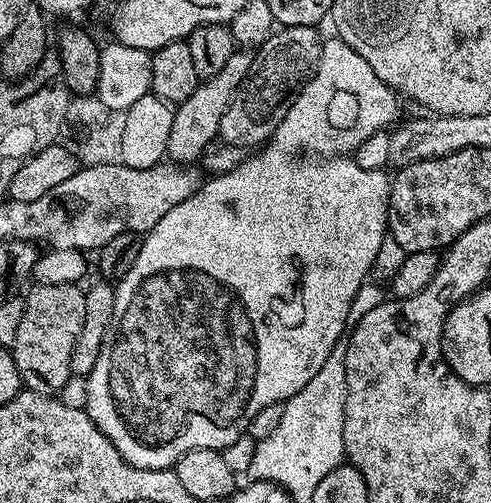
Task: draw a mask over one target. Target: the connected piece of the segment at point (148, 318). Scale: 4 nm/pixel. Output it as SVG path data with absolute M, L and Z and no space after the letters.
M337 35L327 36L322 42L322 58L318 69L310 76L310 82L298 92L292 107L288 107L288 115L284 115L280 127L276 127L270 140L257 151L251 152L251 157L240 162L235 169L211 181L210 178L203 180L191 197L172 207L172 211L168 211L168 215L164 215L164 219L160 219L160 223L156 223L156 227L149 229L142 237L136 263L132 263L128 275L117 282L114 291L116 307L112 307L112 323L108 327L108 335L104 335L96 367L92 367L84 379L86 414L92 423L96 423L96 427L100 427L100 431L104 431L104 435L108 435L108 439L114 441L116 451L120 451L127 463L141 469L169 469L193 449L224 450L249 430L252 419L256 419L264 407L289 401L330 358L332 347L336 347L336 343L343 340L347 332L346 320L352 299L356 299L356 291L367 284L376 263L376 251L380 251L380 243L384 243L388 235L386 216L391 182L383 170L360 167L353 156L341 157L338 149L353 150L356 145L354 133L369 135L389 130L399 120L398 101L399 94L378 78L376 71L368 67L366 60L356 50L348 47Z

